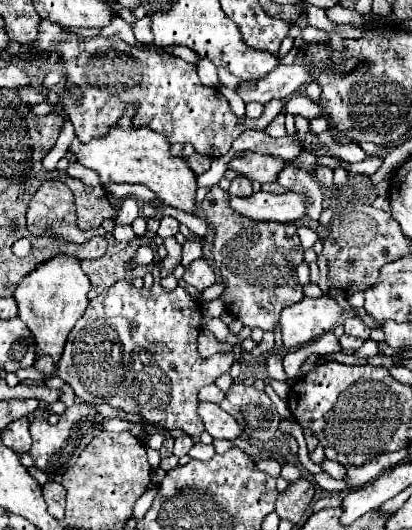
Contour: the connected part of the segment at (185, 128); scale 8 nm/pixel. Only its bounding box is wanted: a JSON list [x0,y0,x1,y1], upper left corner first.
[27,20,283,158]

